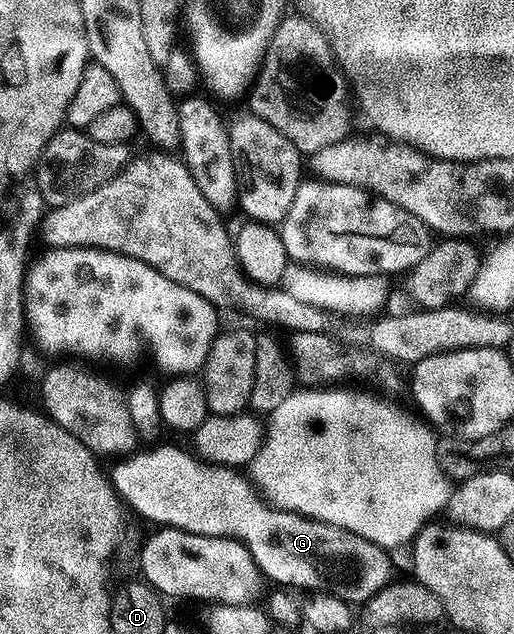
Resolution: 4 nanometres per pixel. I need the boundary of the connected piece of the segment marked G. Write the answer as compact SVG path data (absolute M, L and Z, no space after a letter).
M159 445L114 461L113 474L111 470L117 497L139 517L157 522L153 524L161 528L241 542L251 552L258 571L281 588L320 592L350 604L364 604L394 581L392 557L381 547L338 526L270 506L240 469L203 462L196 453L177 446Z

